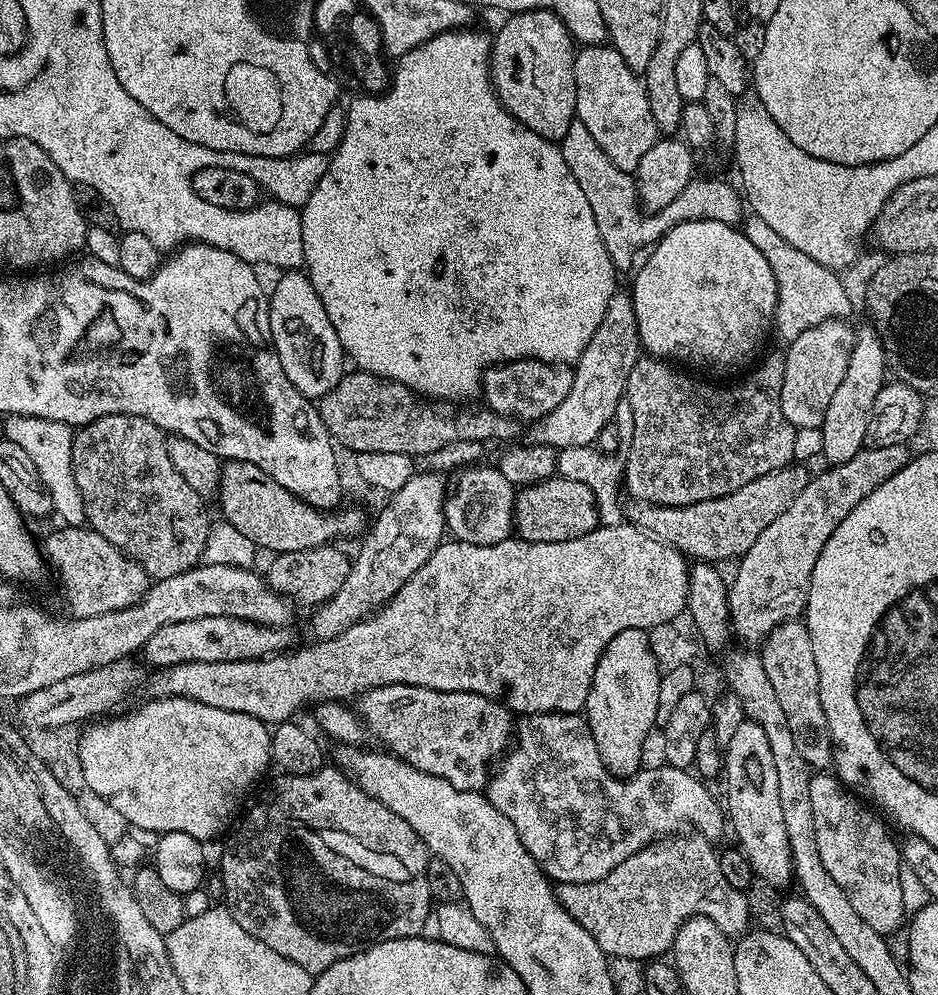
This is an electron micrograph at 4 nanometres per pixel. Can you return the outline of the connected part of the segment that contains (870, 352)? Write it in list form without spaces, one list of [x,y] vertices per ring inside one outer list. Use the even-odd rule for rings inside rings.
[[[865,326],[855,333],[852,352],[845,377],[838,385],[830,406],[826,409],[824,421],[820,424],[820,451],[829,465],[850,462],[865,447],[870,426],[870,410],[874,410],[874,398],[886,383],[886,361],[884,347],[875,328]]]

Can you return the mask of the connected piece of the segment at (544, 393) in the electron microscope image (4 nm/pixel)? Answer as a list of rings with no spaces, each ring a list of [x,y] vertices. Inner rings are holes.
[[[534,359],[493,364],[482,374],[483,403],[498,414],[512,416],[521,422],[535,422],[550,414],[550,410],[570,394],[570,386],[574,386],[573,365]]]

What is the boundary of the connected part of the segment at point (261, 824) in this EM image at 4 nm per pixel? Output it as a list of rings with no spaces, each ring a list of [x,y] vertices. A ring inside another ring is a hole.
[[[325,766],[314,774],[305,776],[289,776],[280,774],[276,785],[253,806],[248,817],[240,824],[240,829],[232,836],[232,841],[224,848],[220,856],[220,880],[224,883],[223,903],[234,914],[234,922],[246,930],[258,942],[266,942],[270,950],[278,950],[282,958],[290,958],[302,970],[313,974],[325,972],[334,962],[342,962],[342,958],[350,958],[368,948],[372,944],[381,944],[387,940],[401,940],[411,936],[419,936],[424,931],[426,918],[433,911],[434,901],[432,891],[428,885],[428,861],[430,853],[428,847],[410,830],[407,822],[402,822],[394,810],[386,810],[380,800],[370,798],[370,794],[362,791],[347,772],[336,766]]]

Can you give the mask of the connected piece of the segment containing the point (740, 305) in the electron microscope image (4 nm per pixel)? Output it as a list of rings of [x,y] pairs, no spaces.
[[[683,220],[661,236],[647,256],[648,261],[635,269],[636,277],[630,287],[641,349],[649,356],[689,369],[701,368],[704,372],[747,369],[757,359],[756,351],[768,328],[770,332],[773,327],[776,315],[774,270],[770,270],[770,262],[766,262],[766,257],[754,247],[754,242],[750,242],[739,227],[731,224]]]

